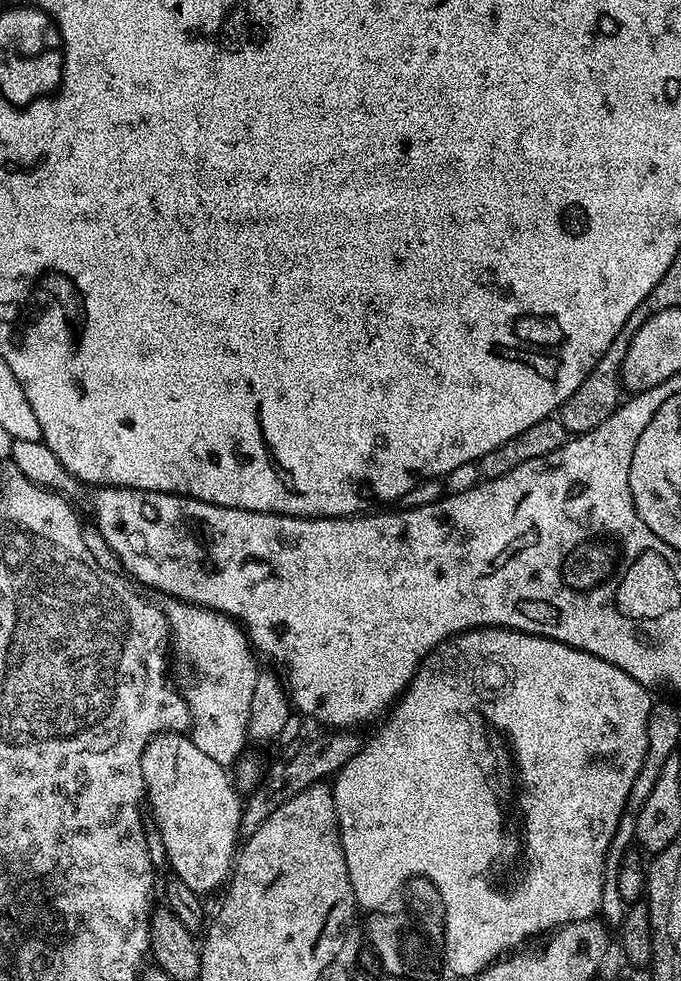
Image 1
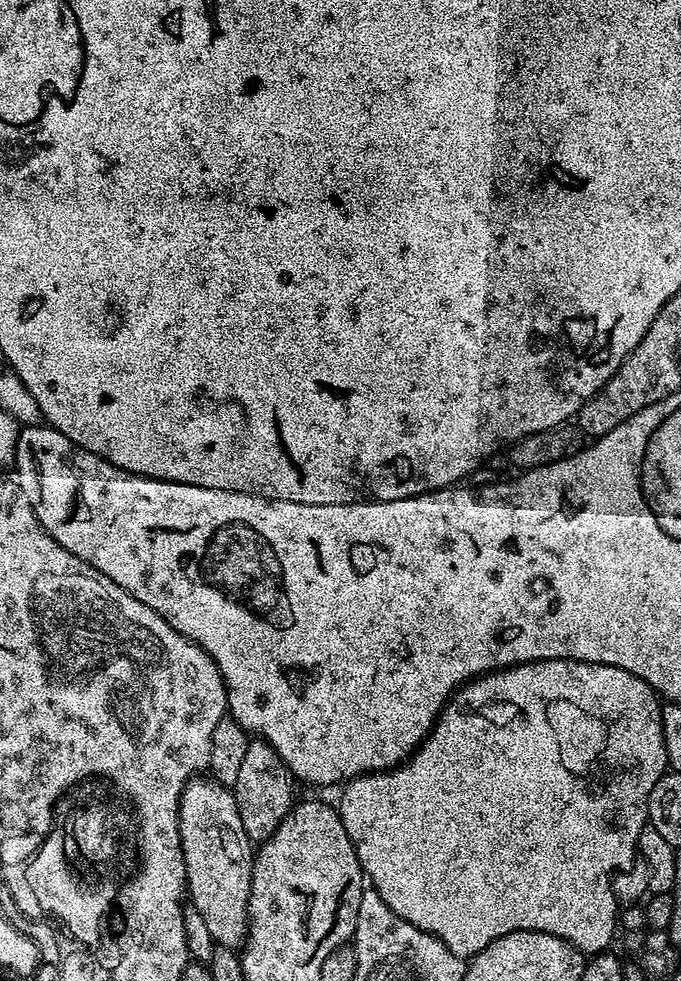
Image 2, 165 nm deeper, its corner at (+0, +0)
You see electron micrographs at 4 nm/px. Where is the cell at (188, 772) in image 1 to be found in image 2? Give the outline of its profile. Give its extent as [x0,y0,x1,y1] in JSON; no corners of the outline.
[180,778,254,950]

